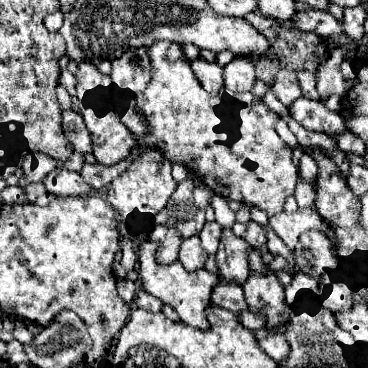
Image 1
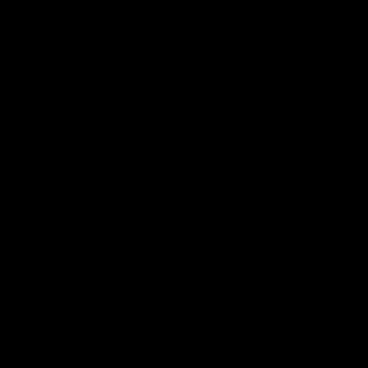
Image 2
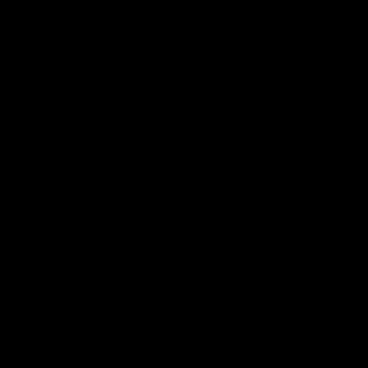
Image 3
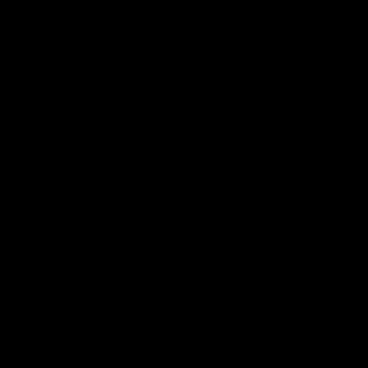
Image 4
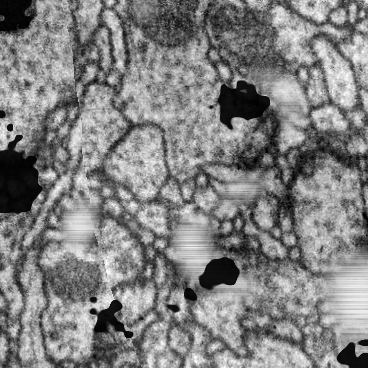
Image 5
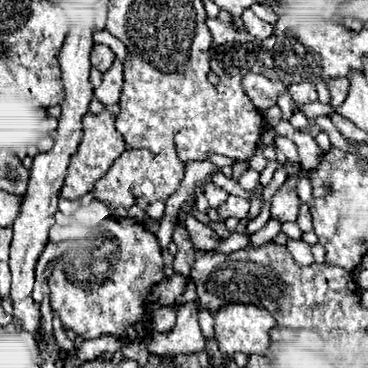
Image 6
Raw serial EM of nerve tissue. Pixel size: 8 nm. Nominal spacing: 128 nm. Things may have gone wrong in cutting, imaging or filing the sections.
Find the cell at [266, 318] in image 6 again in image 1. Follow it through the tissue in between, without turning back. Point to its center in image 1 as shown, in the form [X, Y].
[189, 293]

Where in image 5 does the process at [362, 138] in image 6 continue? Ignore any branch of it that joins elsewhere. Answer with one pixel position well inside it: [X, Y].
[327, 120]

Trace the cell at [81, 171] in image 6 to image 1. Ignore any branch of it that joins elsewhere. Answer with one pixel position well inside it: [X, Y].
[112, 142]

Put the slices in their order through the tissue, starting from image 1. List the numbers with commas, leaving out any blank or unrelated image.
1, 5, 6

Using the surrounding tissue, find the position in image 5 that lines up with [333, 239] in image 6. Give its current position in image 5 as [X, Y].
[321, 238]

